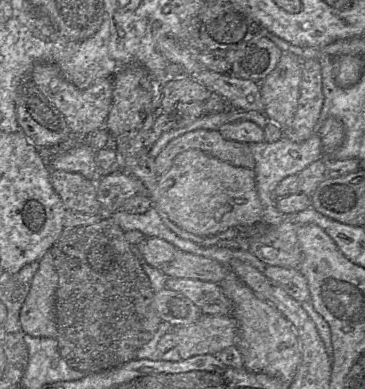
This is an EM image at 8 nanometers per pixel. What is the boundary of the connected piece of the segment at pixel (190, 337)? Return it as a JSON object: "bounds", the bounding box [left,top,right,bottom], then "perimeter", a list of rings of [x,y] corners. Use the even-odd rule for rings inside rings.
{"bounds":[175,314,238,360],"perimeter":[[[203,314],[193,324],[175,327],[178,337],[177,350],[183,360],[197,355],[218,355],[224,349],[236,346],[238,324],[233,316],[212,316]]]}

